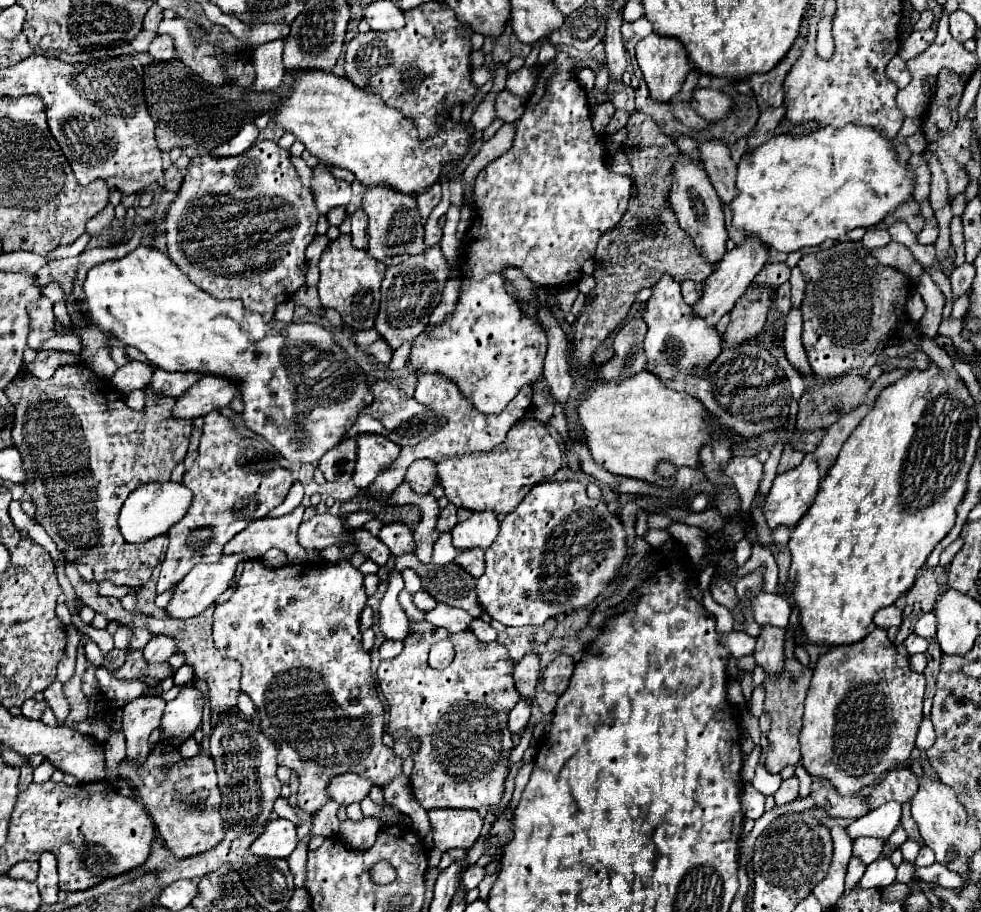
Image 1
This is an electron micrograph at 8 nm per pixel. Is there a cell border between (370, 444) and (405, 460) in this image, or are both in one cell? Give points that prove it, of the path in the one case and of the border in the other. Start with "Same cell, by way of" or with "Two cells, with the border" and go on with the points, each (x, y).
Two cells, with the border (372, 492), (371, 488), (377, 481), (377, 478), (379, 478), (380, 473), (383, 473), (387, 468), (392, 468), (393, 464), (398, 460), (401, 448)

